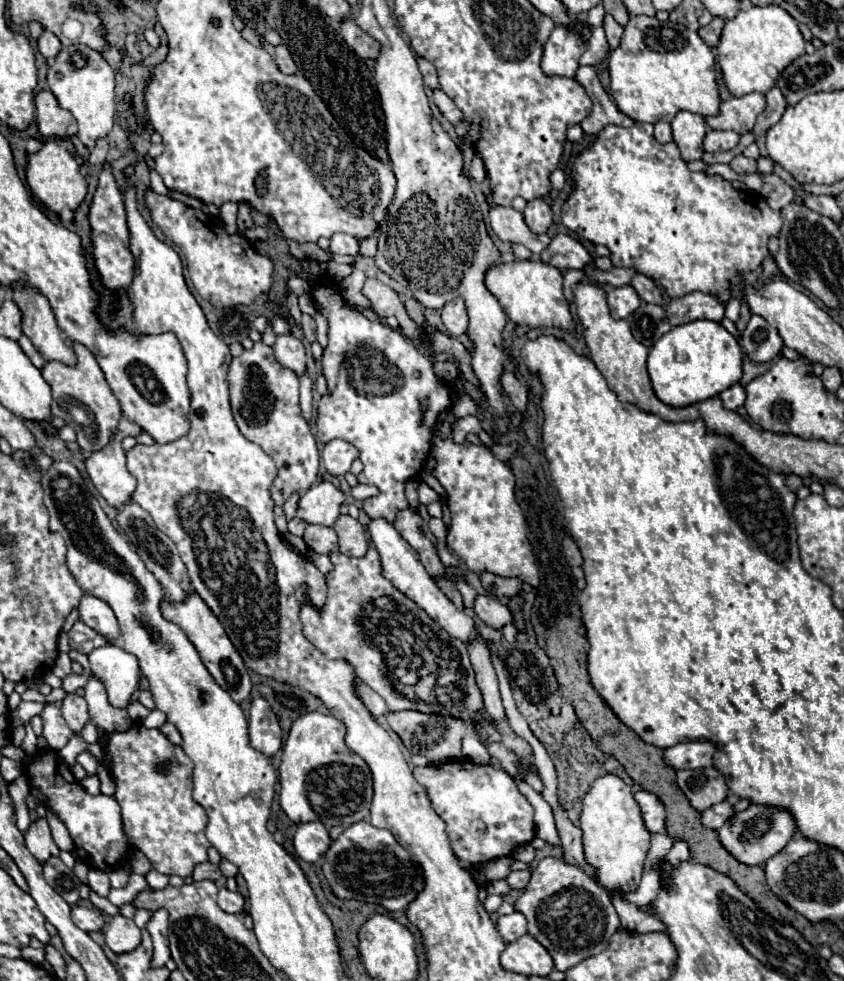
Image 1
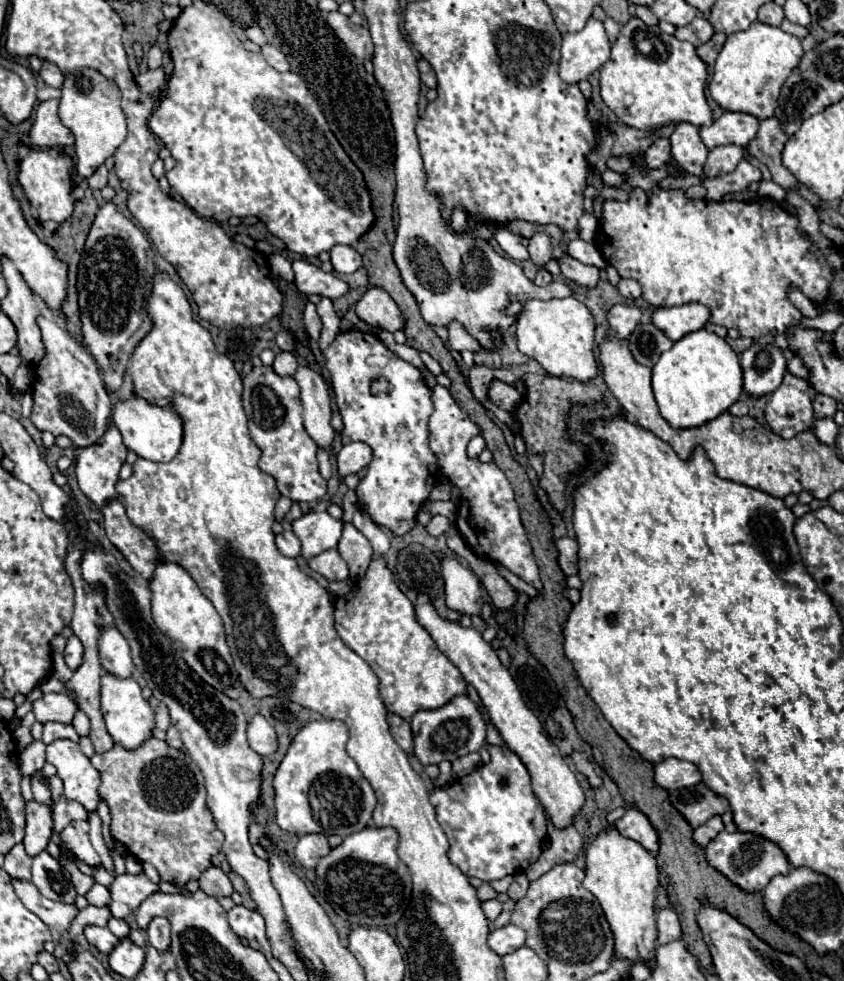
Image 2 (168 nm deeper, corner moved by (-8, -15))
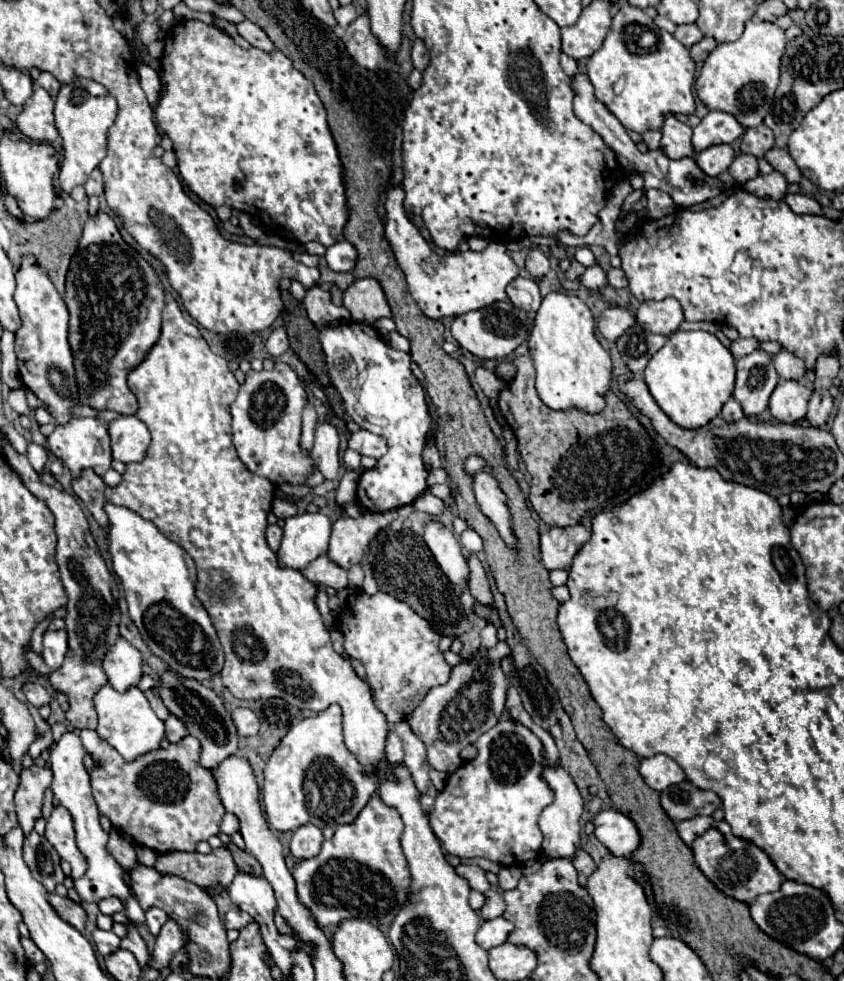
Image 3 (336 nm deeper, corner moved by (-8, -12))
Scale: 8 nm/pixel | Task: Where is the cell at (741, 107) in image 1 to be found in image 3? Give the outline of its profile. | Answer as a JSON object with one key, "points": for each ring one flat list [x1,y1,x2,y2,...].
{"points":[[708,112,700,124,694,128,692,136,692,148,694,152,702,152,704,148,716,146,716,144,732,144,744,134,744,128,734,116,728,116,726,112]]}

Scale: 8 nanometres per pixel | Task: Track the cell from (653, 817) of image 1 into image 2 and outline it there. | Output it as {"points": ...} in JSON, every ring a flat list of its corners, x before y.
{"points":[[630,807,622,819,616,821,616,829,630,839,636,839,642,847,646,847,652,855,658,855,660,835,650,819,636,807]]}

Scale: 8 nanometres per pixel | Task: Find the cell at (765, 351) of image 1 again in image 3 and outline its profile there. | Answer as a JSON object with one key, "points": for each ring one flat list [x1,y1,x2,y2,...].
{"points":[[754,350,736,360,736,386,732,396,744,410,744,416,758,416,766,410,768,398,778,384,778,374,766,352]]}

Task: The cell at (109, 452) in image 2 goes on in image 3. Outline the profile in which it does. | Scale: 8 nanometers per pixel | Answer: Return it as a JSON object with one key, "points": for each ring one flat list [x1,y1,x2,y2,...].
{"points":[[74,416,66,424,58,424,54,432,48,436,48,450,56,458,60,458,62,464,68,466,74,476,76,472,80,472,80,468,92,468,98,476,104,476,104,472,112,464,108,428,98,418,76,418]]}

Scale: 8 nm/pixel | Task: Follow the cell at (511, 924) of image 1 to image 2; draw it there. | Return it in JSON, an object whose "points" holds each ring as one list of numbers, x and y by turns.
{"points":[[506,925,502,929,494,929,488,937,488,945,498,955,508,955,520,949,526,943,526,931,516,925]]}

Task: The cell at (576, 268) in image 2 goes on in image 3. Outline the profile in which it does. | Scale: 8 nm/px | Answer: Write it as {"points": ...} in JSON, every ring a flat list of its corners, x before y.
{"points":[[592,266,592,268,586,268,586,272,582,274,580,282,588,288,588,290,600,290,606,286,606,274,602,272,600,266]]}

